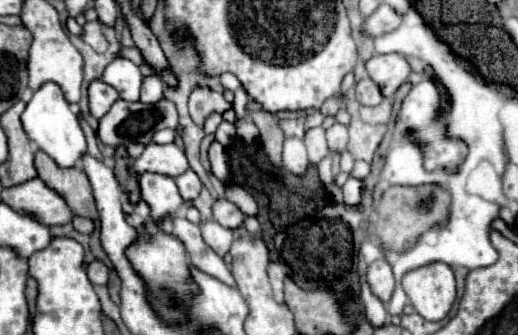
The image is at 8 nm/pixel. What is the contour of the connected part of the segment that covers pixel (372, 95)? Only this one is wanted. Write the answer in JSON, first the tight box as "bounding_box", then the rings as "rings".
{"bounding_box":[355,79,383,105],"rings":[[[361,79],[355,89],[357,89],[357,99],[361,105],[379,105],[383,101],[379,87],[375,87],[371,79]]]}

